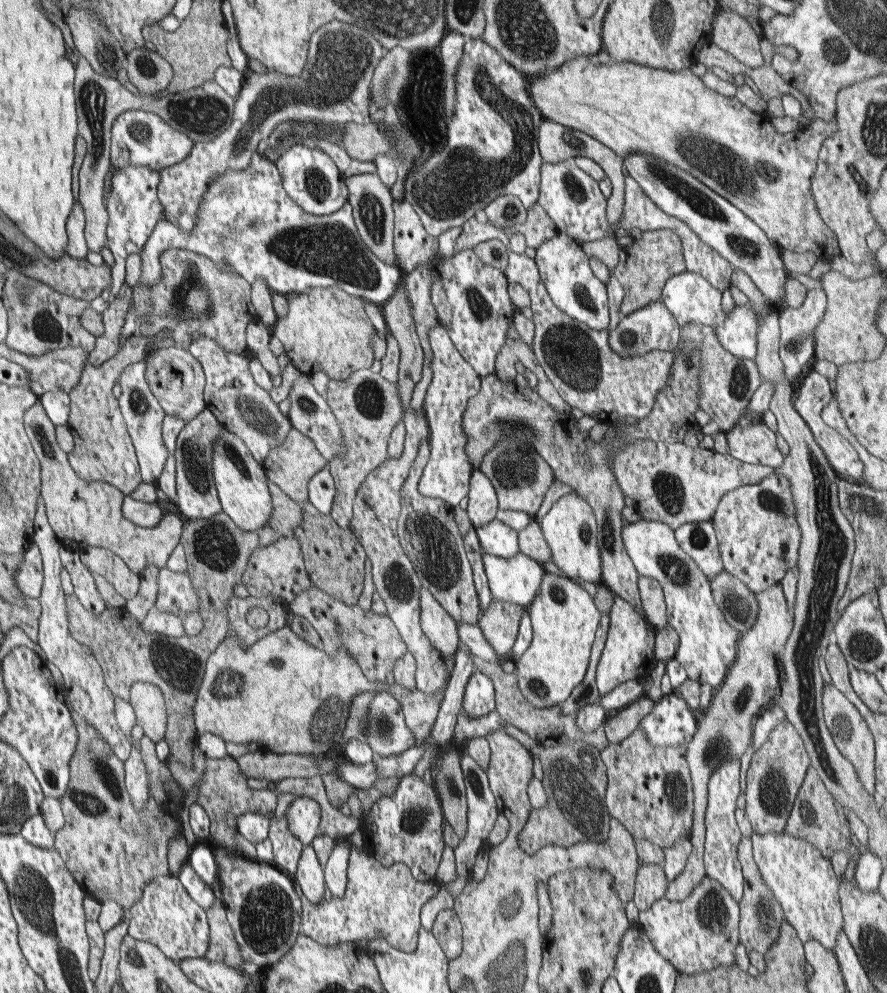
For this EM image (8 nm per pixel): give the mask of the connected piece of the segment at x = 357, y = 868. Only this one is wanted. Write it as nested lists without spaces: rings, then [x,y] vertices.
[[[354,848],[351,850],[350,858],[349,858],[349,867],[347,870],[348,884],[346,887],[345,896],[343,898],[338,898],[337,896],[332,896],[332,899],[326,900],[323,898],[319,904],[312,904],[305,896],[301,897],[301,905],[302,905],[302,918],[299,934],[306,935],[314,940],[318,941],[320,944],[324,946],[336,946],[341,942],[352,942],[355,943],[355,940],[366,940],[377,939],[378,937],[384,937],[394,948],[398,950],[410,953],[414,952],[417,949],[418,941],[419,941],[419,930],[421,929],[421,908],[422,905],[433,896],[436,896],[439,891],[439,886],[434,881],[426,881],[421,882],[420,884],[415,881],[415,878],[411,875],[411,870],[408,868],[407,864],[404,862],[396,862],[392,867],[382,866],[372,855],[368,853],[366,850],[362,850],[362,848]]]

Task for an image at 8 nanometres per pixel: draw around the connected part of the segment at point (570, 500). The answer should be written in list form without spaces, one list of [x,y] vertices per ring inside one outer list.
[[[574,490],[565,494],[538,521],[551,550],[552,559],[550,562],[553,562],[562,571],[563,577],[574,581],[574,584],[578,584],[578,578],[586,582],[602,583],[596,515],[584,497]]]

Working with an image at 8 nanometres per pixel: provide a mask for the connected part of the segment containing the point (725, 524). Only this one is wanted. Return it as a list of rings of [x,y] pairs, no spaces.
[[[772,473],[760,482],[744,485],[725,494],[712,517],[720,547],[720,558],[724,571],[738,578],[752,593],[764,592],[780,583],[788,570],[796,571],[798,565],[798,548],[802,532],[797,517],[797,508],[793,499],[791,482],[787,476]]]

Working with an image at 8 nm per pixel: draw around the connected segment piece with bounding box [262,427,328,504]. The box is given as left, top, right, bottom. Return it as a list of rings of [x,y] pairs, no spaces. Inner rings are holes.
[[[294,427],[291,428],[286,440],[280,446],[273,448],[262,463],[267,478],[276,484],[278,488],[281,488],[284,494],[287,494],[299,504],[309,501],[309,479],[319,470],[328,466],[327,460],[320,454],[314,441]]]

